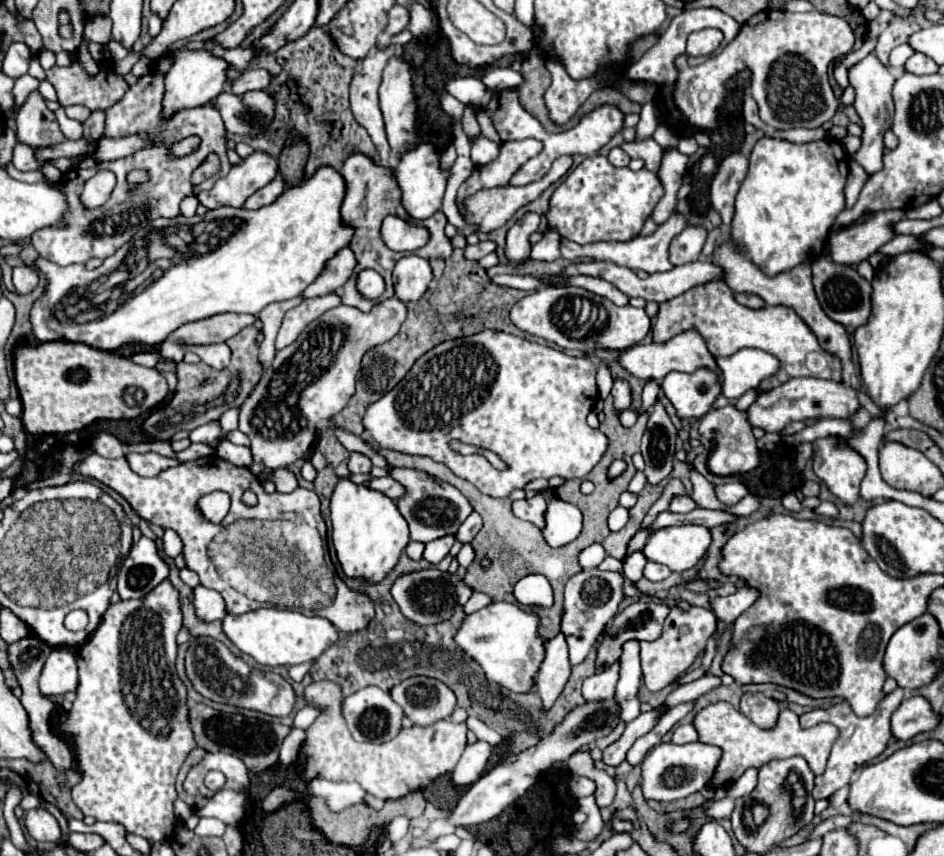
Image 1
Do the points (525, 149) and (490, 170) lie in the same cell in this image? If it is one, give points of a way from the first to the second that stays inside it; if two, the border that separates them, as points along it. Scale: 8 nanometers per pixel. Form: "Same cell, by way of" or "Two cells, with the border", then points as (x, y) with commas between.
Same cell, by way of (508, 160)

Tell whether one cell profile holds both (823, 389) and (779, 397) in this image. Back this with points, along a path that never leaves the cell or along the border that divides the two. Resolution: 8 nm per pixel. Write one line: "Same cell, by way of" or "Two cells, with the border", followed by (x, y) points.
Same cell, by way of (801, 391)

